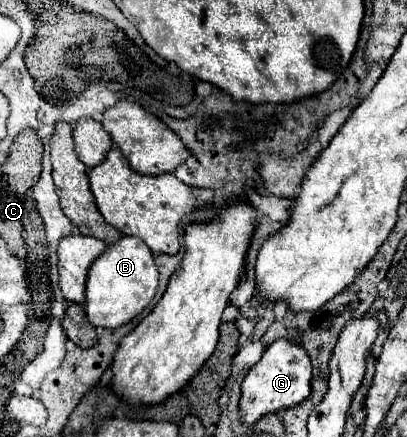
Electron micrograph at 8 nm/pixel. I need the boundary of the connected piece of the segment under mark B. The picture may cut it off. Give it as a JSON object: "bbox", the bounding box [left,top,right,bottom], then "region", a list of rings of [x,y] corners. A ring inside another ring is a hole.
{"bbox":[84,235,158,329],"region":[[[124,235],[114,245],[106,247],[106,251],[96,259],[96,263],[90,265],[86,277],[86,301],[84,301],[88,321],[94,327],[116,329],[144,311],[144,307],[154,297],[156,287],[158,287],[158,271],[152,251],[146,247],[142,239]]]}

